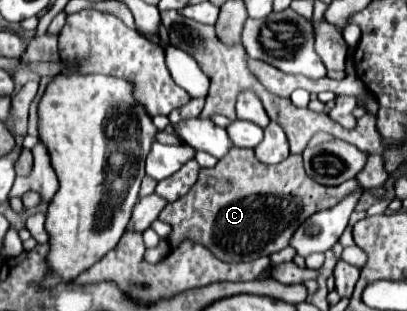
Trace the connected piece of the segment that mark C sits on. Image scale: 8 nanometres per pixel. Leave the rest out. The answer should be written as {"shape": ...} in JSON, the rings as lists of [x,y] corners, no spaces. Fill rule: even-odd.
{"shape":[[[232,147],[216,167],[200,169],[194,187],[178,201],[168,203],[160,213],[160,221],[172,227],[168,235],[172,249],[180,241],[190,239],[204,245],[220,261],[240,263],[284,249],[304,219],[316,211],[334,207],[356,189],[360,185],[354,179],[338,187],[318,185],[304,173],[300,155],[290,155],[278,165],[264,165],[254,157],[252,149]]]}

